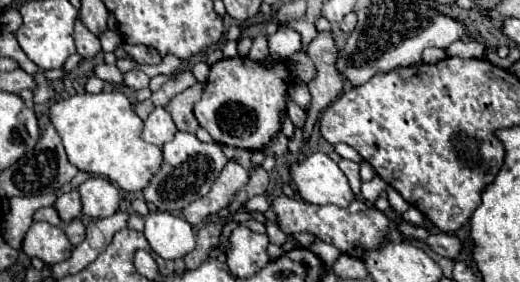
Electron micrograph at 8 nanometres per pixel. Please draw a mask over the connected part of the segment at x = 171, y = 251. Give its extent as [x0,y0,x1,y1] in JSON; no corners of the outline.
[145,212,195,260]

